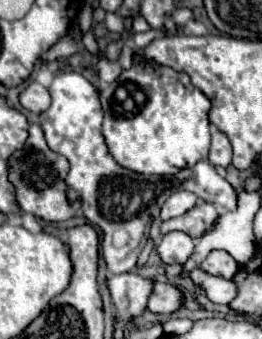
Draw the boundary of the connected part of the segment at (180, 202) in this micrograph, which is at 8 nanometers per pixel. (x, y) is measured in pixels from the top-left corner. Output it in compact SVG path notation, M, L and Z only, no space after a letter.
M174 192L166 204L162 206L162 220L168 220L168 218L176 218L176 216L182 216L186 214L188 210L192 210L196 204L200 202L200 198L196 194L190 194L190 192Z

